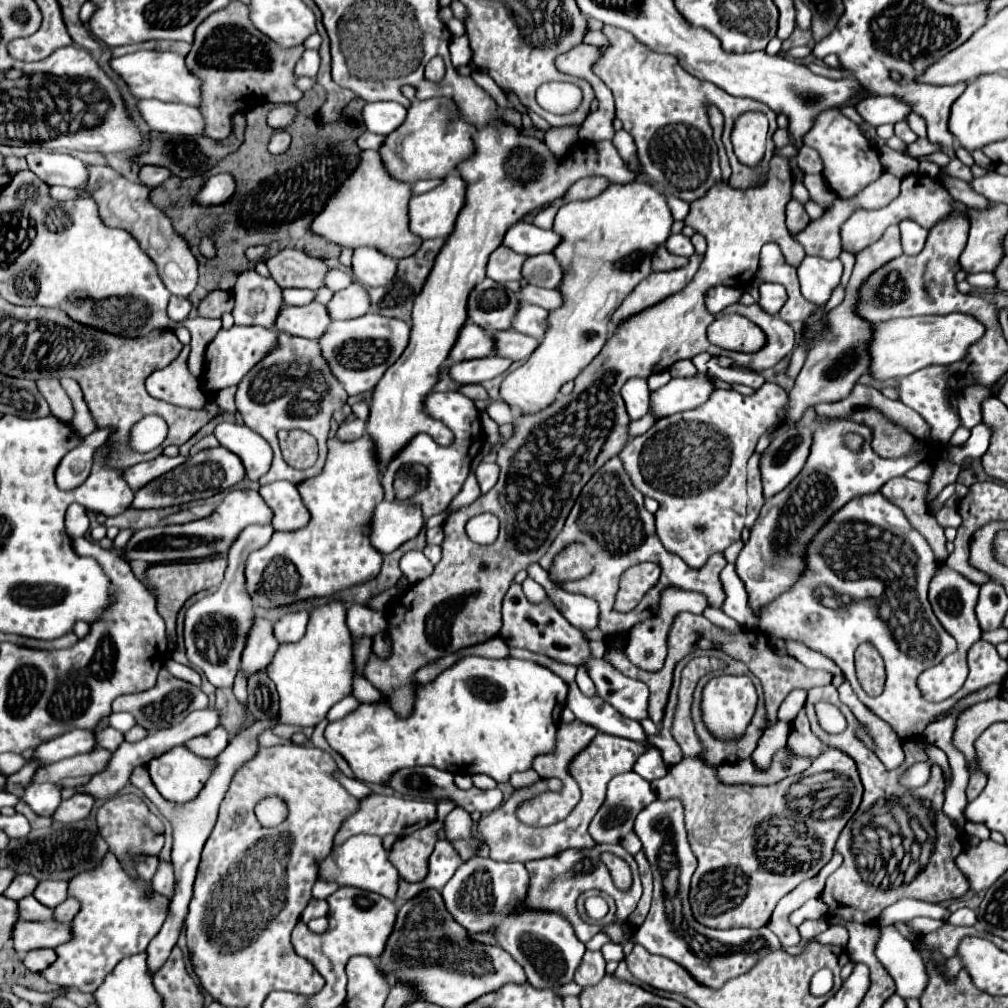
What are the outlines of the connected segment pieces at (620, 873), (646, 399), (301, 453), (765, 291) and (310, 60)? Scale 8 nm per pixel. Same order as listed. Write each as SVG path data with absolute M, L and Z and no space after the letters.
M606 854L606 856L602 856L602 860L606 860L606 864L608 864L610 872L612 872L612 878L616 882L616 886L622 888L622 890L626 890L630 886L630 882L632 882L628 862L622 860L622 858L618 858L618 856L614 856L614 854Z
M632 378L630 382L626 382L626 386L622 388L622 398L626 402L626 410L632 420L642 418L650 410L650 392L646 380Z
M290 430L290 442L284 442L282 454L290 466L310 468L318 456L316 438L302 430Z
M760 284L760 306L768 312L768 314L778 314L780 308L786 304L788 296L782 284Z
M306 50L296 64L296 74L298 76L316 76L318 68L320 68L318 50Z

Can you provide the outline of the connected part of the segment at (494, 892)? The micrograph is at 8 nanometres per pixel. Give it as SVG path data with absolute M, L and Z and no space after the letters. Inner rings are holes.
M476 854L458 866L456 874L442 888L442 898L452 918L466 930L482 932L496 926L496 940L524 968L528 982L534 988L558 990L572 982L586 948L578 942L572 926L560 914L540 914L534 910L512 914L514 906L526 896L526 886L528 872L524 864L496 862Z

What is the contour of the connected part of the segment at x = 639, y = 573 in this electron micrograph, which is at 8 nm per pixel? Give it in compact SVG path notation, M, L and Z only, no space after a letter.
M653 562L636 564L620 577L619 590L614 608L619 612L628 612L638 605L644 592L648 592L660 578L660 568Z

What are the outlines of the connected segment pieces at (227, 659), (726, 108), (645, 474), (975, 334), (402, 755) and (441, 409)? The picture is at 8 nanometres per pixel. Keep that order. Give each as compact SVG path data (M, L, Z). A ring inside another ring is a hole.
M272 524L246 526L228 550L228 568L226 568L226 576L220 588L214 594L208 594L206 598L198 600L186 612L186 620L184 620L186 656L198 670L204 672L208 682L214 684L216 688L232 688L238 666L240 666L242 650L246 646L246 638L256 616L250 596L246 594L246 588L244 588L246 586L244 582L246 558L252 550L262 548L272 538L272 534L274 534Z
M606 26L604 34L610 38L612 46L602 48L602 58L594 66L594 72L604 80L612 90L616 100L616 118L622 120L624 130L634 138L638 146L638 158L644 166L644 172L656 182L668 196L676 196L684 202L694 202L702 198L716 182L720 182L720 164L718 148L712 138L712 126L706 116L706 106L716 106L724 114L722 140L732 168L729 184L734 188L752 188L765 181L769 171L769 162L773 158L775 144L772 136L778 129L777 115L748 98L734 98L710 82L702 82L682 70L678 60L668 54L658 54L646 44L638 42L634 34ZM744 112L762 112L769 120L767 149L758 168L748 168L738 162L732 152L731 129L736 118Z
M766 382L754 396L742 396L734 390L716 390L706 404L688 410L688 416L680 416L680 432L646 432L634 436L624 446L620 458L634 486L660 504L656 512L656 530L664 548L678 554L690 568L702 568L712 554L724 552L732 542L740 540L746 518L746 462L758 438L776 422L786 402L788 394L772 382Z
M964 314L948 316L916 316L916 318L894 318L870 326L872 338L868 344L870 366L868 372L874 380L904 378L930 364L952 364L964 358L970 344L984 334L984 326Z
M466 656L428 686L416 686L416 702L410 718L398 718L388 700L380 704L360 704L360 708L350 712L346 718L328 724L326 740L346 758L356 778L362 782L388 786L394 772L424 764L450 770L454 774L486 774L496 782L508 782L510 774L530 770L536 756L554 752L562 702L566 706L566 694L568 684L534 662L516 658L488 660Z
M434 392L426 398L426 412L432 414L432 418L442 420L444 424L450 424L450 430L454 434L454 444L450 446L438 446L428 434L418 434L386 468L382 476L382 486L384 486L384 498L386 500L396 500L396 488L394 480L400 472L406 472L404 468L412 468L414 476L414 488L416 492L412 494L412 502L422 502L422 510L426 518L440 514L442 510L448 508L452 498L462 490L464 480L468 478L470 464L478 456L478 452L484 446L486 434L480 424L480 410L476 408L474 400L464 396L462 392Z

